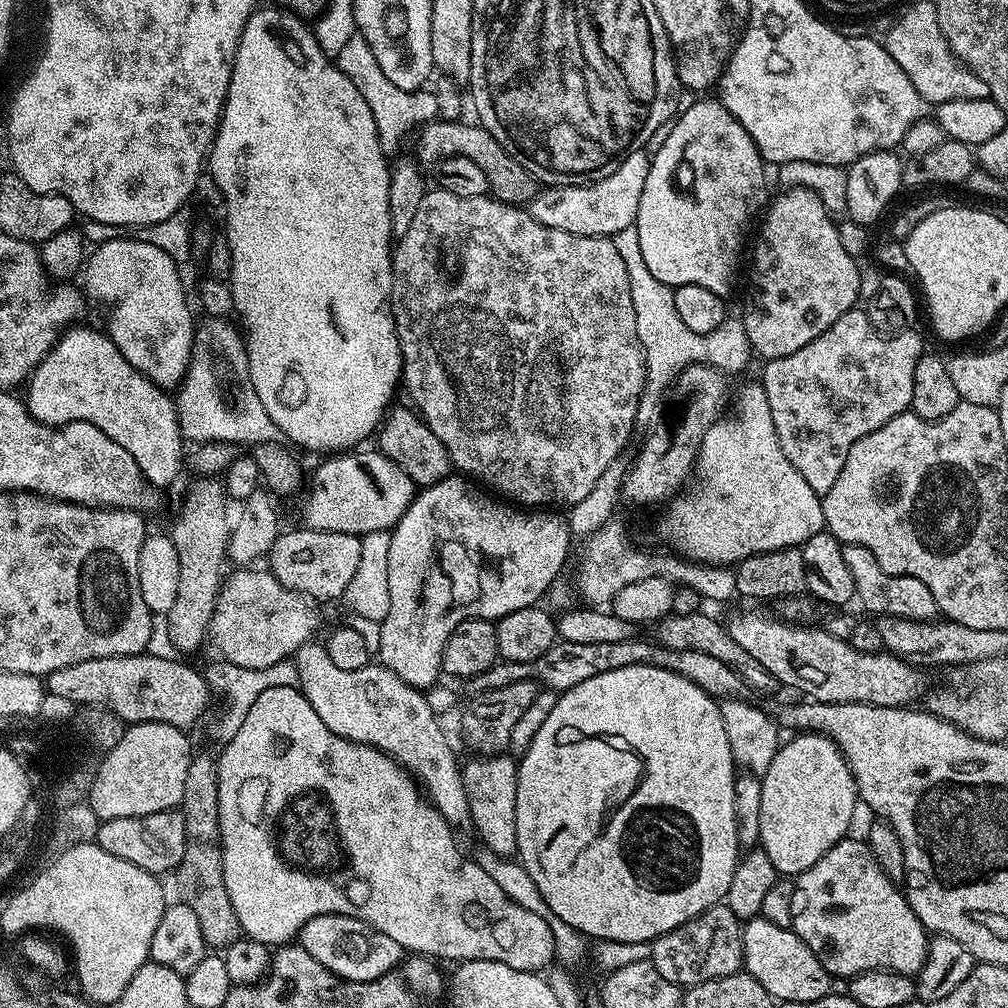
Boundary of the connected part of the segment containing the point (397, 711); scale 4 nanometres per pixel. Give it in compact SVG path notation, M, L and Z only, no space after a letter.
M320 642L302 645L296 652L294 663L296 676L300 679L300 691L308 699L310 706L314 706L314 714L318 714L318 718L322 718L322 722L330 726L334 734L355 744L369 744L371 748L377 748L379 752L385 752L387 756L403 764L422 789L423 795L431 800L438 814L442 814L442 818L452 825L453 829L460 830L463 824L469 823L461 765L456 765L456 756L448 745L448 736L440 729L441 721L434 714L427 695L421 689L402 682L402 678L398 678L394 670L379 662L369 662L362 666L362 670L341 670L334 666L330 654Z

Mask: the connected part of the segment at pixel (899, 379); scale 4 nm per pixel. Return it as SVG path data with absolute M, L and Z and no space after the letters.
M855 307L842 314L830 330L818 334L814 342L802 346L802 350L763 365L762 383L766 390L766 402L770 402L770 418L774 422L774 430L778 430L782 454L786 454L794 470L806 478L810 490L823 498L830 486L838 482L838 474L842 474L842 466L846 466L850 446L866 438L866 434L886 426L890 418L911 409L914 366L925 352L926 348L916 330L892 335L879 332L870 322L867 311Z

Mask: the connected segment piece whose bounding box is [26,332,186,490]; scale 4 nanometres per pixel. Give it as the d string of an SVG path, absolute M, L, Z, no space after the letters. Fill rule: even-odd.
M84 332L74 337L64 349L61 347L49 352L30 377L32 389L26 395L28 411L41 422L55 421L56 412L48 395L52 388L64 388L68 409L63 419L85 420L98 426L98 430L118 442L122 450L130 450L130 454L134 454L149 484L164 490L179 474L186 452L186 441L180 434L173 397L137 368L130 366L114 341L101 340L100 344L94 333Z

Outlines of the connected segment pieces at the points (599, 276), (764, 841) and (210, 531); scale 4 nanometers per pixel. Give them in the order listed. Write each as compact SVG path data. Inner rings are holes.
M436 186L424 193L410 230L406 230L406 234L395 241L392 253L391 301L396 337L404 363L403 387L408 387L415 411L428 428L434 430L438 442L446 446L453 465L465 477L475 478L485 489L507 498L516 506L571 506L582 502L582 498L586 498L586 494L594 490L594 482L602 478L602 470L613 467L619 461L616 459L627 446L628 439L632 436L632 427L638 424L640 396L644 392L646 380L646 362L634 322L630 278L621 255L615 250L612 238L570 234L566 230L542 226L542 222L534 219L527 210L515 205L503 205L491 195L462 198L458 194L450 194L450 190ZM444 240L460 251L460 273L456 280L447 280L440 276L438 269L432 268L432 252L438 251Z
M802 732L793 737L789 744L788 741L781 743L776 749L774 762L770 762L760 781L762 818L759 847L770 854L770 862L774 862L777 873L788 878L795 878L814 866L814 862L818 862L818 858L822 858L826 850L849 835L848 827L852 824L852 815L856 812L856 804L858 805L856 780L837 744L819 732Z
M200 478L195 482L197 484L189 490L188 501L184 504L184 516L178 517L170 529L174 550L178 550L178 598L174 598L174 606L170 606L166 615L170 642L177 653L196 652L203 646L204 640L206 644L206 633L216 609L216 595L220 592L222 577L225 575L223 564L228 556L230 518L228 520L229 505L226 503L224 485L216 478Z

